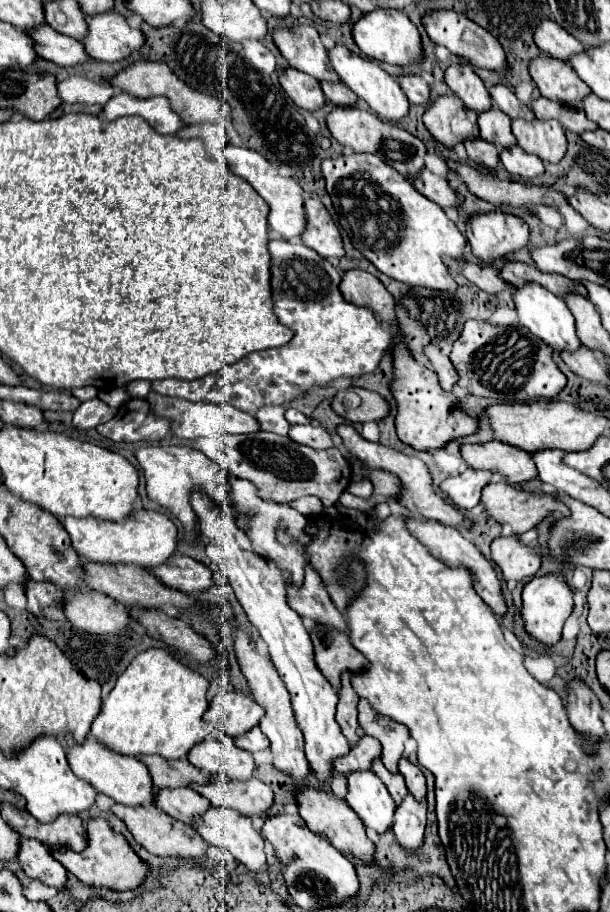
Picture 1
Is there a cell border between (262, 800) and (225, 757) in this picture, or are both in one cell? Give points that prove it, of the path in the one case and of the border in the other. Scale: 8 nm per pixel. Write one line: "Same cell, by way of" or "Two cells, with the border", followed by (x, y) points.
Two cells, with the border (207, 775), (222, 773), (226, 776), (229, 776), (229, 779), (234, 780), (249, 780), (255, 777)

